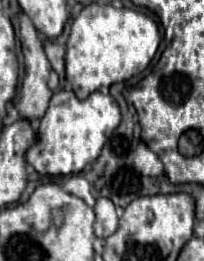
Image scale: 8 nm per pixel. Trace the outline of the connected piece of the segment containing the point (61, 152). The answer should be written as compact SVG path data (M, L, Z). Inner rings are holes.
M70 89L56 91L46 115L40 119L38 141L26 151L26 161L40 175L72 175L82 173L82 169L96 161L104 143L120 125L120 107L110 94L94 91L88 99L80 101Z

